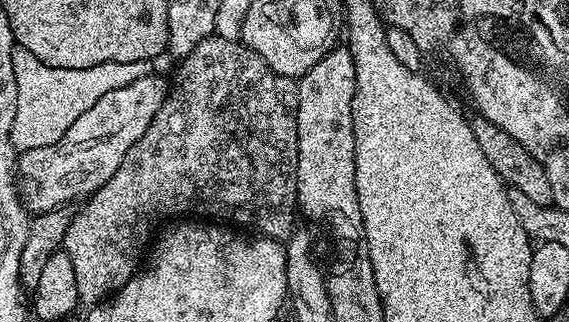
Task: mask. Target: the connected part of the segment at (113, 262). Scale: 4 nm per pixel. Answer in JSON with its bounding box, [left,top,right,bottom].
[62,34,298,304]

